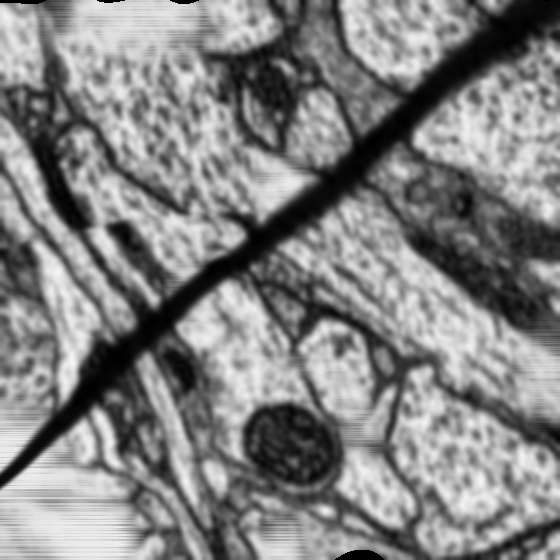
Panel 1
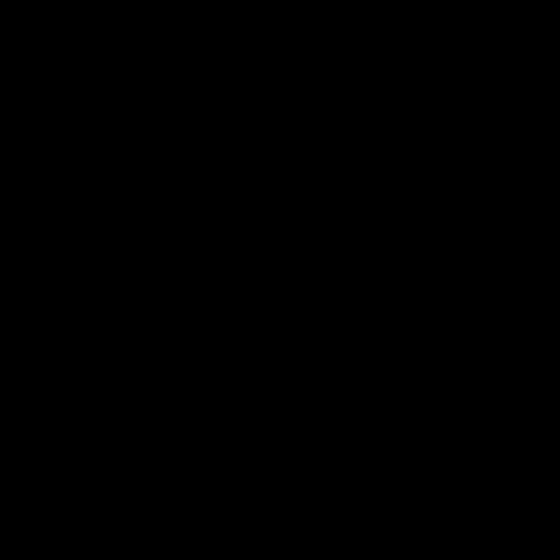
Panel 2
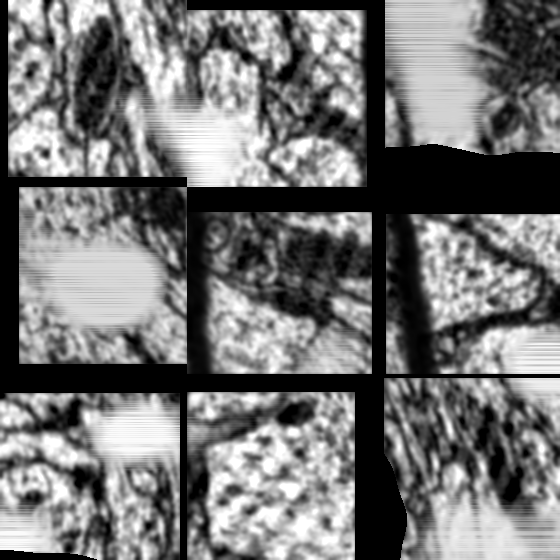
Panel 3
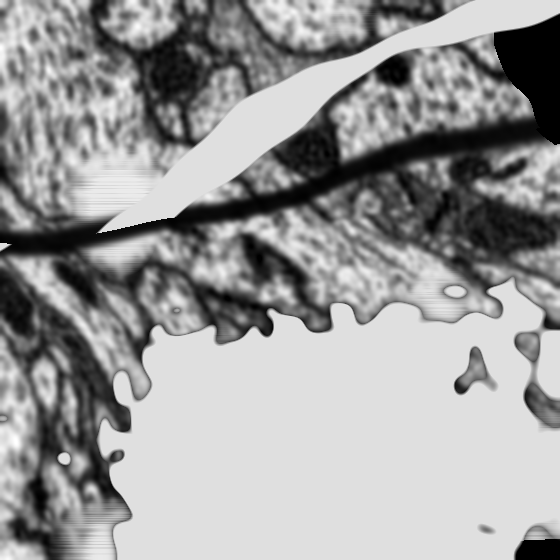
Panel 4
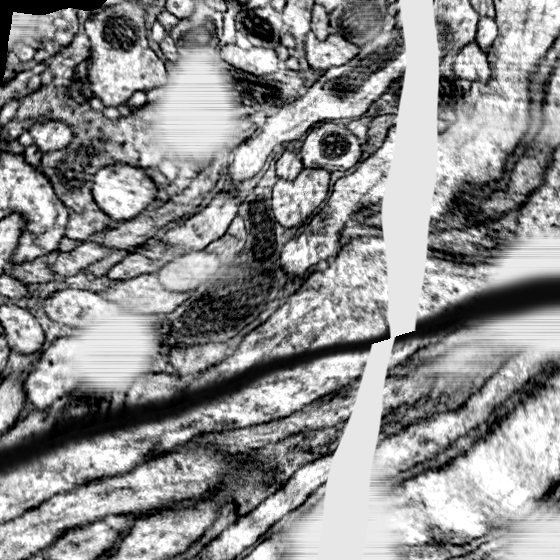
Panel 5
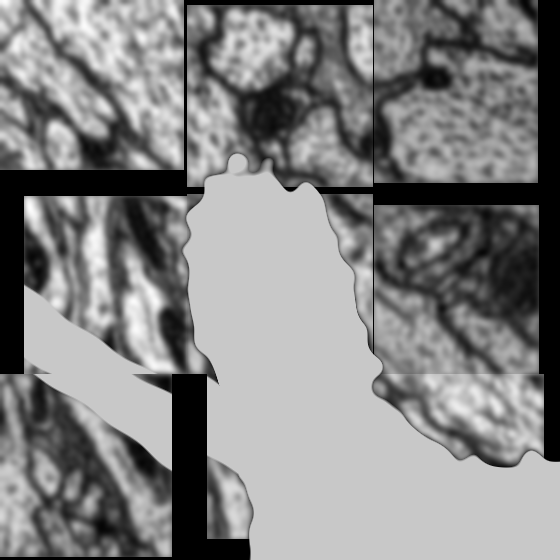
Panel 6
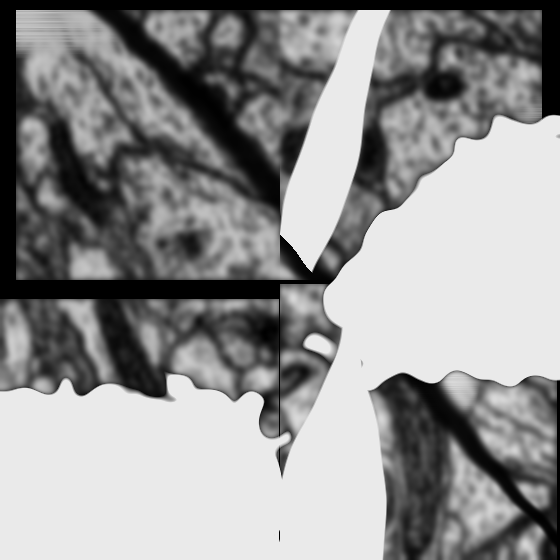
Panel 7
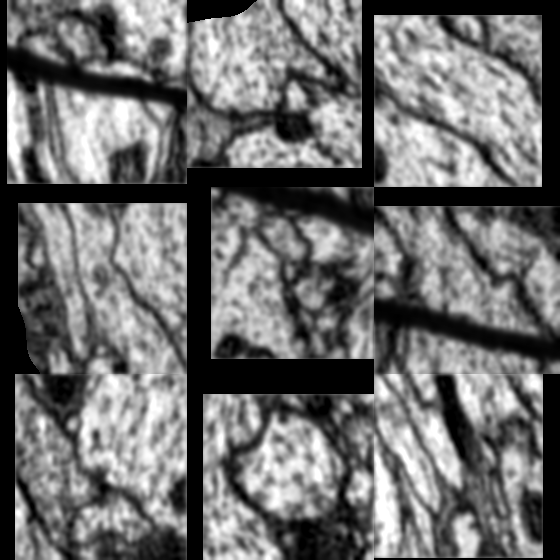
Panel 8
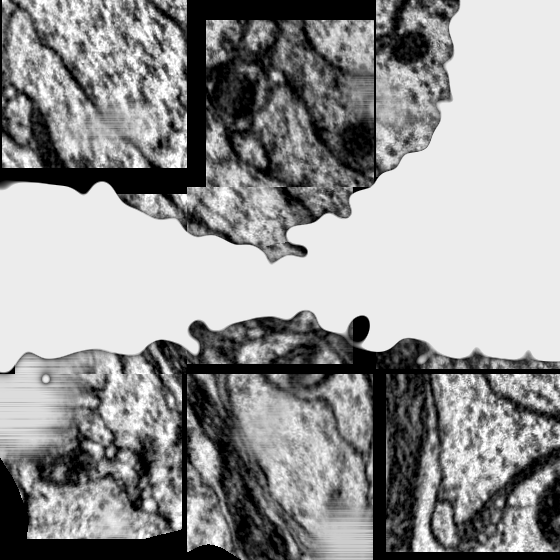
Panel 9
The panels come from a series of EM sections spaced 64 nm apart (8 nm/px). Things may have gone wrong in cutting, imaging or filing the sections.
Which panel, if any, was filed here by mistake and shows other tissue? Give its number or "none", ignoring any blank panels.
5

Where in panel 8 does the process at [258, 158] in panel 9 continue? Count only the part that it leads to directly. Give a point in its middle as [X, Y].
[463, 21]

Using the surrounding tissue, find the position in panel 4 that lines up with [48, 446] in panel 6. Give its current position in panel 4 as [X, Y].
[34, 330]

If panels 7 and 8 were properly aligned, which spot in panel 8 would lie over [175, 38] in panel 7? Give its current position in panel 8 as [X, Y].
[307, 481]

